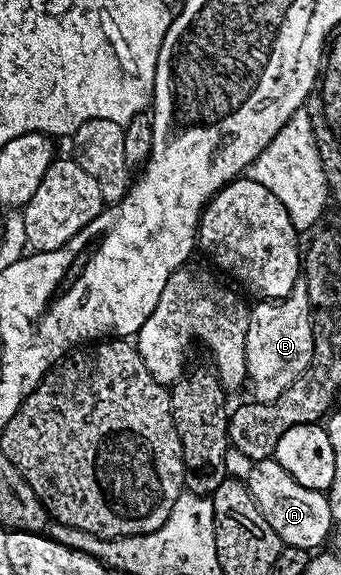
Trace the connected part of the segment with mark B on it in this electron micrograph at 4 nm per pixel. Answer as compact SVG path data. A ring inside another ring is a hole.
M305 284L294 285L286 297L259 302L251 308L246 332L246 376L249 384L254 384L253 400L261 403L275 401L308 367L314 350L314 328Z

